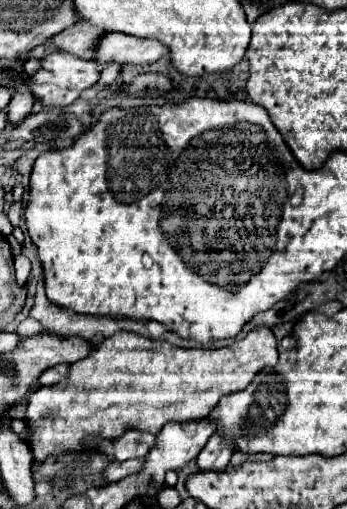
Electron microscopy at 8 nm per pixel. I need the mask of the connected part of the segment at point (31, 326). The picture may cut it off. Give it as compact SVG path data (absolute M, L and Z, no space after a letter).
M27 318L27 320L23 320L21 324L19 324L19 328L17 328L17 334L21 334L21 336L35 336L35 334L41 334L45 328L41 326L41 322L37 322L35 318Z

